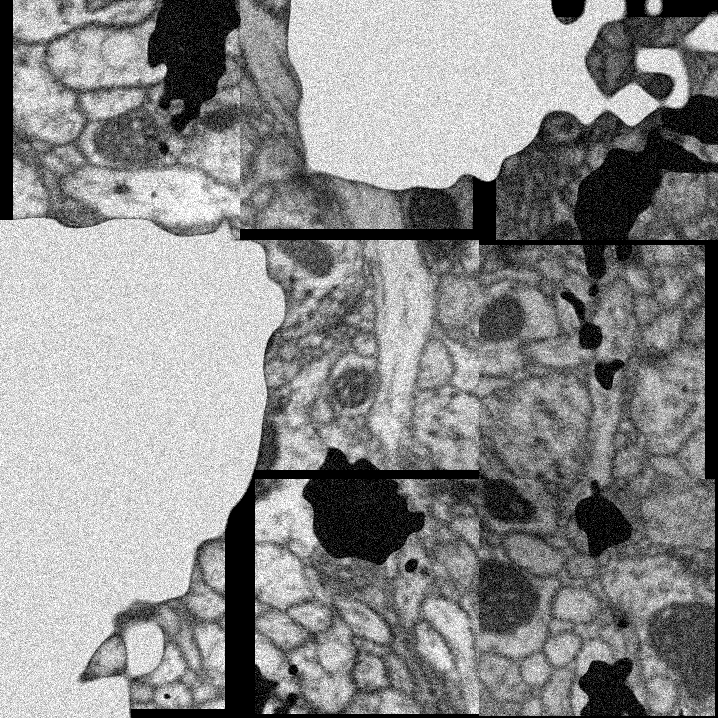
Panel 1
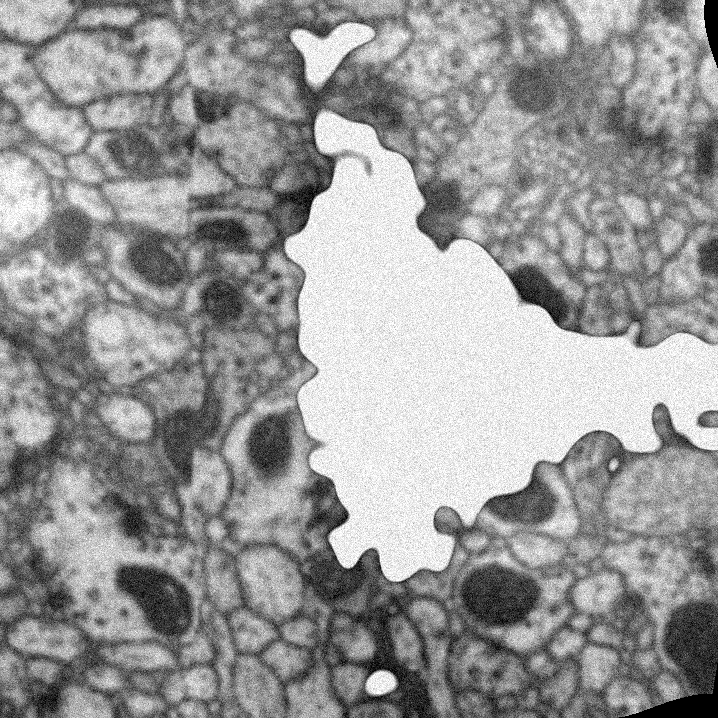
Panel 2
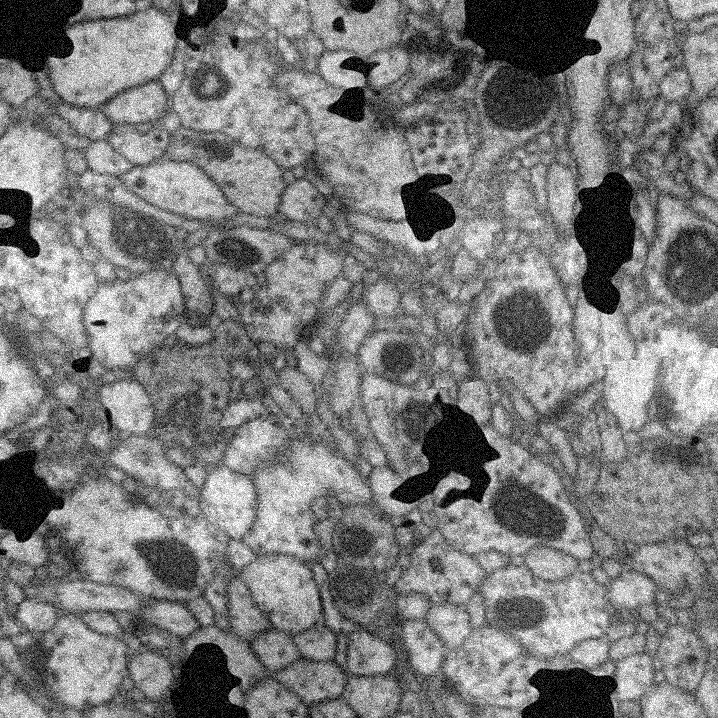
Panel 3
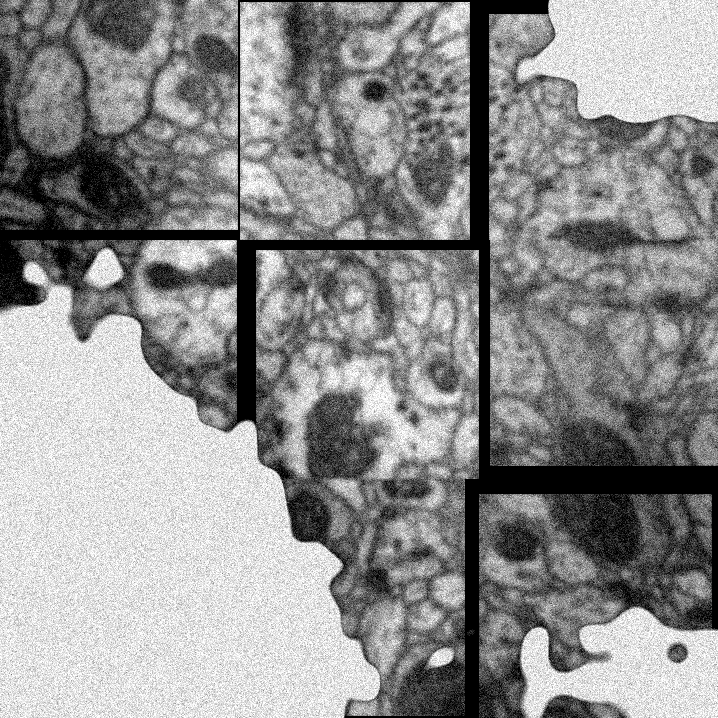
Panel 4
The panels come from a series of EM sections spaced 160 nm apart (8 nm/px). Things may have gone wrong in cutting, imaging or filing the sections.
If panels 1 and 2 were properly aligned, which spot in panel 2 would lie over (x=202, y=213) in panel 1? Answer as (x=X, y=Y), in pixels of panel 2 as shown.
(x=178, y=228)

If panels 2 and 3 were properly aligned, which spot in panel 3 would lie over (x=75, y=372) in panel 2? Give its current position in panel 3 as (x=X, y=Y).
(x=66, y=360)

